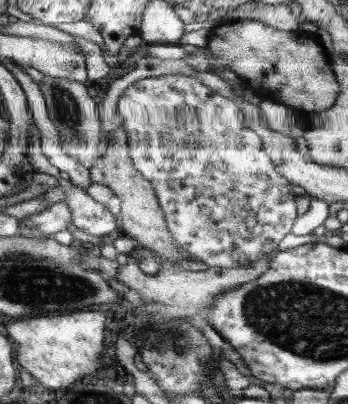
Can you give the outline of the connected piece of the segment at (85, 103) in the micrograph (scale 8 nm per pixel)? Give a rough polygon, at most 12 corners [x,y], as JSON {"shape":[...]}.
{"shape":[[43,77],[42,92],[67,155],[99,159],[99,106],[85,84]]}

